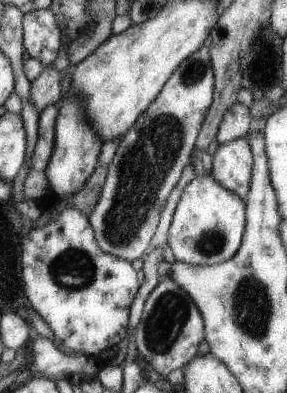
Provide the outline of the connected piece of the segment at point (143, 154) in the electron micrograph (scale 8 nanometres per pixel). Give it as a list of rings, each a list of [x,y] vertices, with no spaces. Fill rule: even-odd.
[[[209,43],[179,65],[153,104],[119,139],[99,200],[90,212],[98,245],[107,254],[135,261],[150,249],[162,210],[183,168],[192,161],[206,114],[214,104]]]

